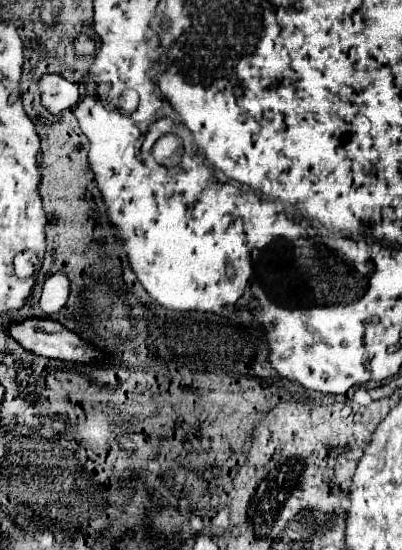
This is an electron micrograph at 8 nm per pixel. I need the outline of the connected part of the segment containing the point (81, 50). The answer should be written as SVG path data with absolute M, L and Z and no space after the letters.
M80 34L74 41L74 51L78 57L89 55L94 57L97 41L87 35Z

